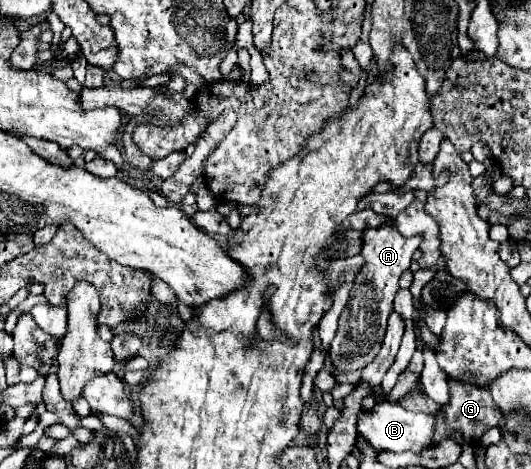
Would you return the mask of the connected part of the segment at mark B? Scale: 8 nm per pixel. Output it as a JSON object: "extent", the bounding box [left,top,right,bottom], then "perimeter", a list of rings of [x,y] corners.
{"extent":[357,402,433,452],"perimeter":[[[379,402],[371,412],[357,416],[357,436],[377,452],[421,452],[429,450],[429,436],[433,436],[433,416],[423,412],[409,412],[399,404]]]}

